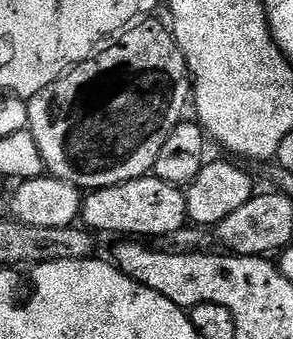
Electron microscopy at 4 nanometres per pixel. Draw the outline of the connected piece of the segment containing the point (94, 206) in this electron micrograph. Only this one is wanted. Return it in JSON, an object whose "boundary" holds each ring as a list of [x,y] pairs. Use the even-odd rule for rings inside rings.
{"boundary":[[[148,174],[117,186],[88,191],[81,220],[95,234],[112,232],[119,236],[115,238],[158,238],[188,227],[187,197],[182,187]]]}

